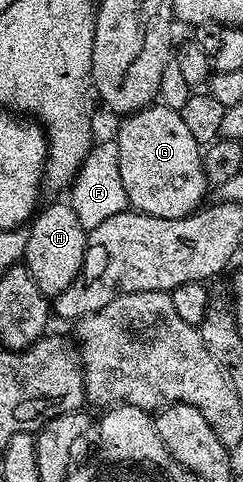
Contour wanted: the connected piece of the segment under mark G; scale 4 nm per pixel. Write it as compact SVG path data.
M151 104L127 115L114 136L120 179L129 205L152 217L186 217L196 212L207 197L210 183L204 170L201 145L187 129L177 109Z

